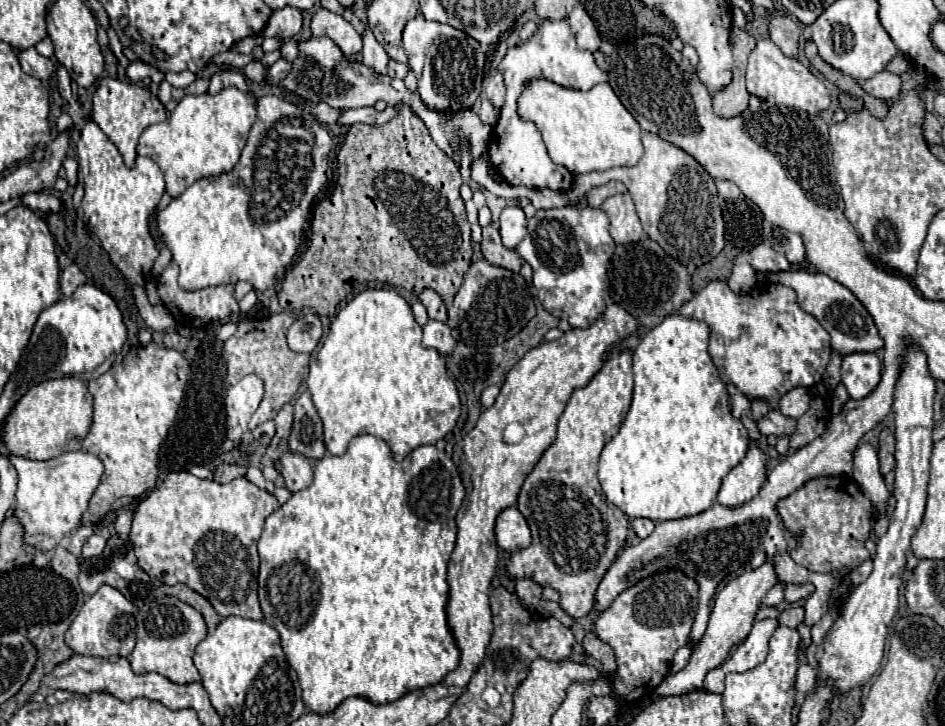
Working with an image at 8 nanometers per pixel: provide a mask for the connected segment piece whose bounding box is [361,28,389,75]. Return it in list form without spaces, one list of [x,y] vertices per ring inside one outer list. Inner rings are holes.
[[[369,28],[364,31],[362,38],[362,63],[367,64],[369,68],[373,68],[377,74],[386,74],[389,57],[384,48],[381,48],[381,44],[375,40],[375,36]]]

